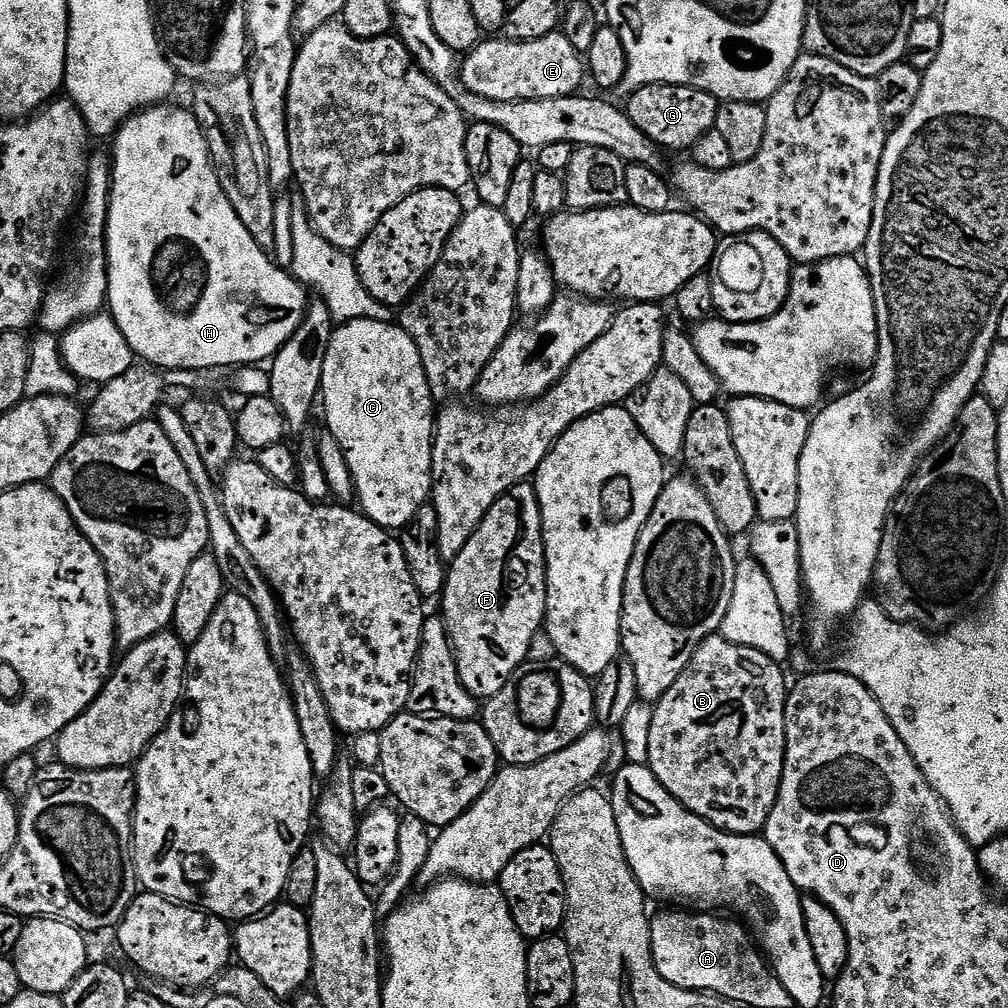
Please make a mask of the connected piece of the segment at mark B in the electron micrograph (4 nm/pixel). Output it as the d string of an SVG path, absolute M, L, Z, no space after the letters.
M713 634L704 639L698 651L694 654L688 669L666 690L666 694L653 707L653 724L650 726L648 769L656 775L658 782L669 794L684 807L687 812L701 816L705 822L719 828L721 832L731 832L734 836L754 836L763 833L766 822L776 805L780 793L780 783L784 773L784 751L786 750L786 722L784 707L788 701L789 685L784 685L784 672L779 663L771 660L753 648L735 644L726 639L723 634Z

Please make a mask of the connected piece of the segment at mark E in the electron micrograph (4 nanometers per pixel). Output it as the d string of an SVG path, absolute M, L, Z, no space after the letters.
M560 30L541 40L521 44L507 38L488 38L463 57L458 68L458 80L463 91L498 103L553 100L575 96L581 91L580 83L586 80L586 64L582 53Z

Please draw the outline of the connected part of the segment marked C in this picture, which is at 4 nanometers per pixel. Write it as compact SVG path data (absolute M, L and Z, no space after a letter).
M372 322L341 324L335 329L334 344L337 349L368 349L360 353L340 352L336 356L337 349L328 348L328 363L322 366L320 396L324 416L328 419L327 431L342 446L352 481L356 483L359 511L369 516L379 528L403 530L416 519L434 492L434 424L431 419L428 421L434 397L422 366L422 354L413 350L416 347L414 338L404 336L402 342L405 345L388 344L388 336L384 333L387 331L376 331L377 325Z

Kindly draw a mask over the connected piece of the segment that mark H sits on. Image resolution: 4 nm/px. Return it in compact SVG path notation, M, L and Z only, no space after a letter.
M153 106L135 116L131 120L124 121L115 133L116 140L116 161L111 161L112 170L112 194L108 200L108 229L106 230L106 250L108 251L108 303L107 311L110 313L112 320L117 324L118 330L125 336L126 342L132 347L133 352L139 359L145 360L148 364L157 364L160 370L165 369L188 369L190 371L209 370L208 368L228 368L231 364L235 366L260 366L265 362L271 361L276 353L280 351L280 347L284 345L291 336L300 329L300 324L304 321L304 314L308 310L310 303L309 293L303 284L299 282L291 273L285 270L281 265L277 264L275 259L265 249L258 246L256 239L250 234L250 230L246 230L246 226L242 226L242 218L238 218L238 214L234 210L234 206L230 202L230 198L226 198L224 188L220 184L220 176L216 173L216 166L212 163L212 151L208 149L208 140L204 136L204 128L196 121L195 115L191 111L188 112L184 108L168 108L169 106Z

